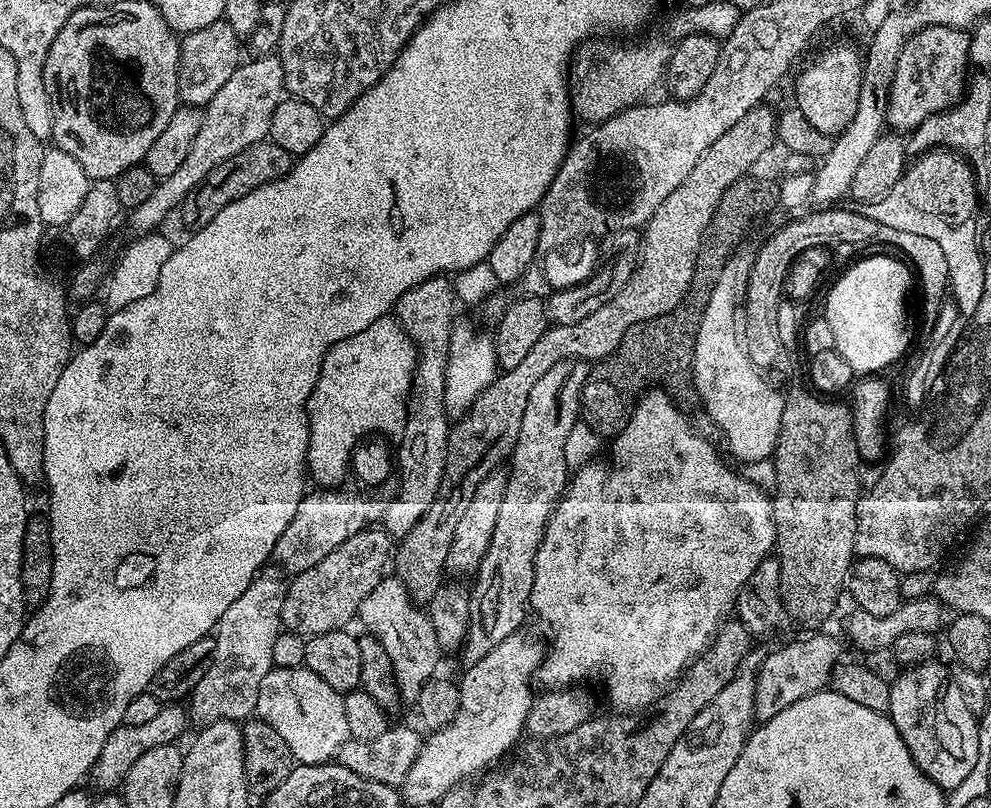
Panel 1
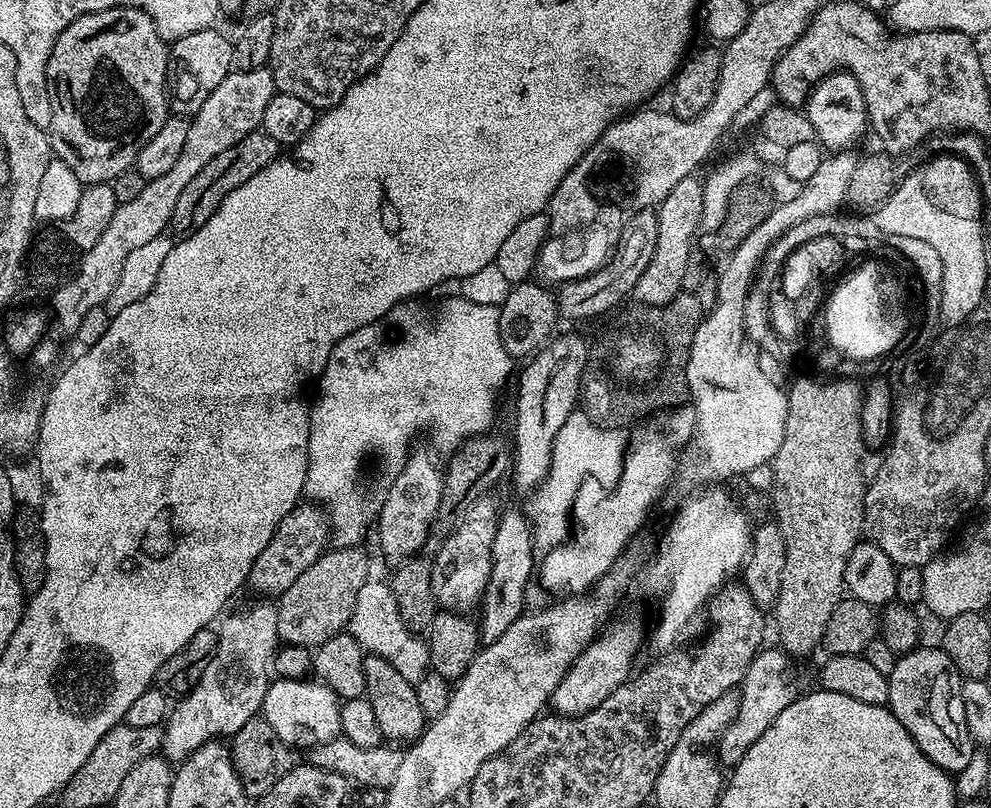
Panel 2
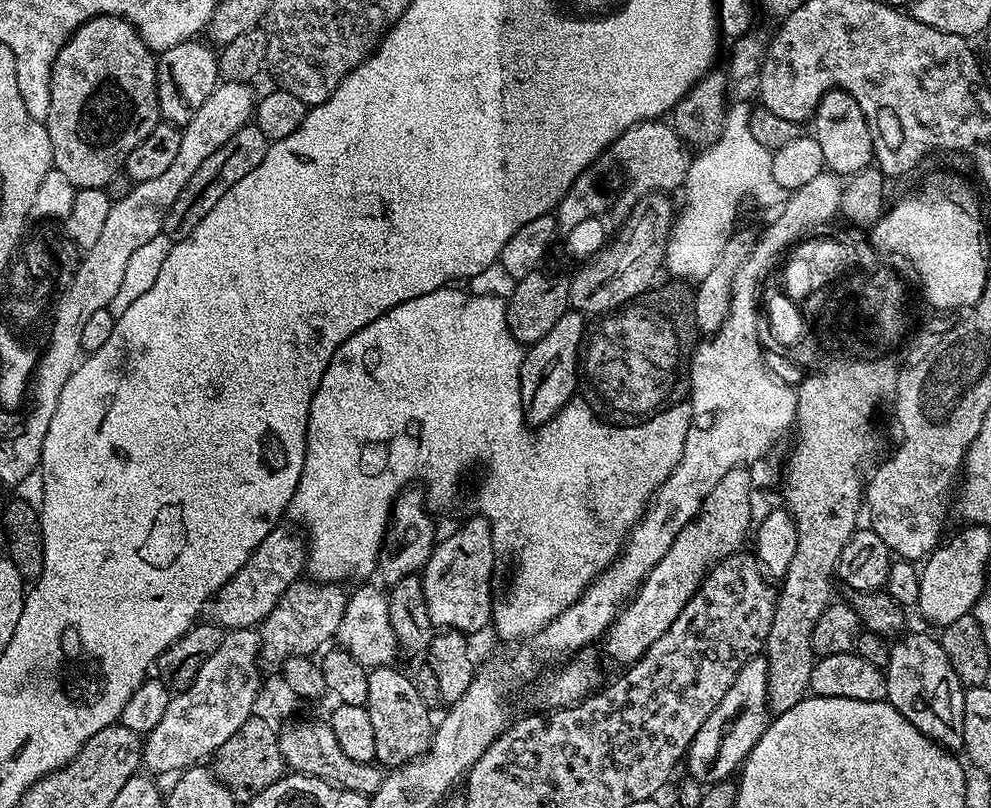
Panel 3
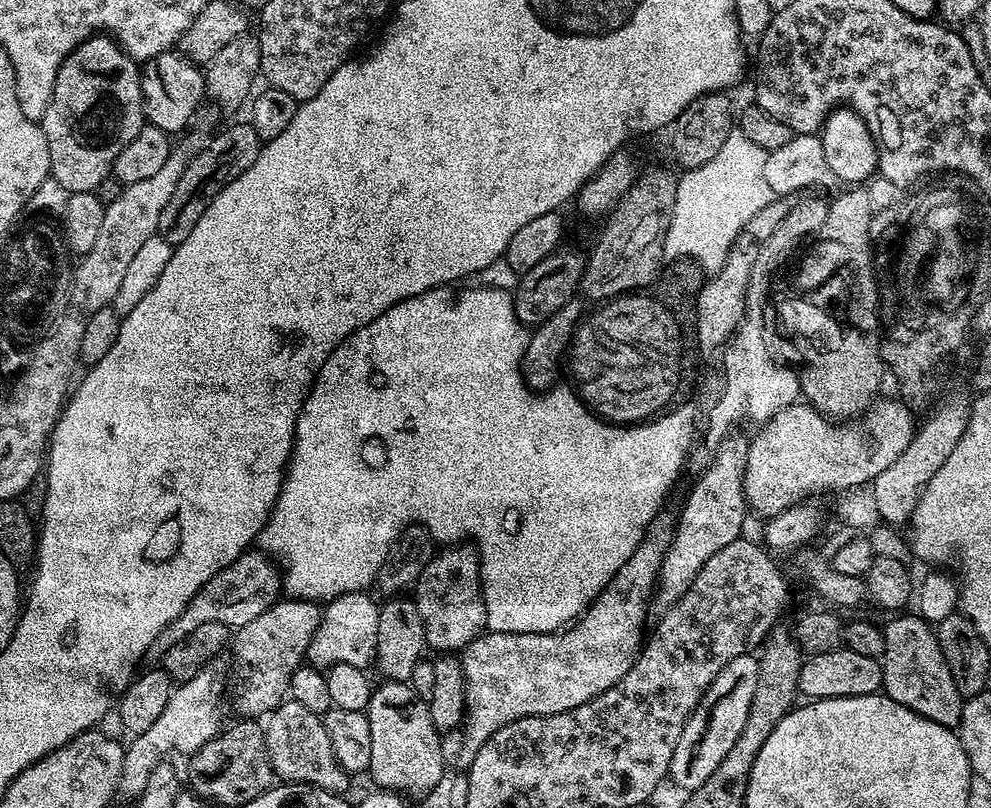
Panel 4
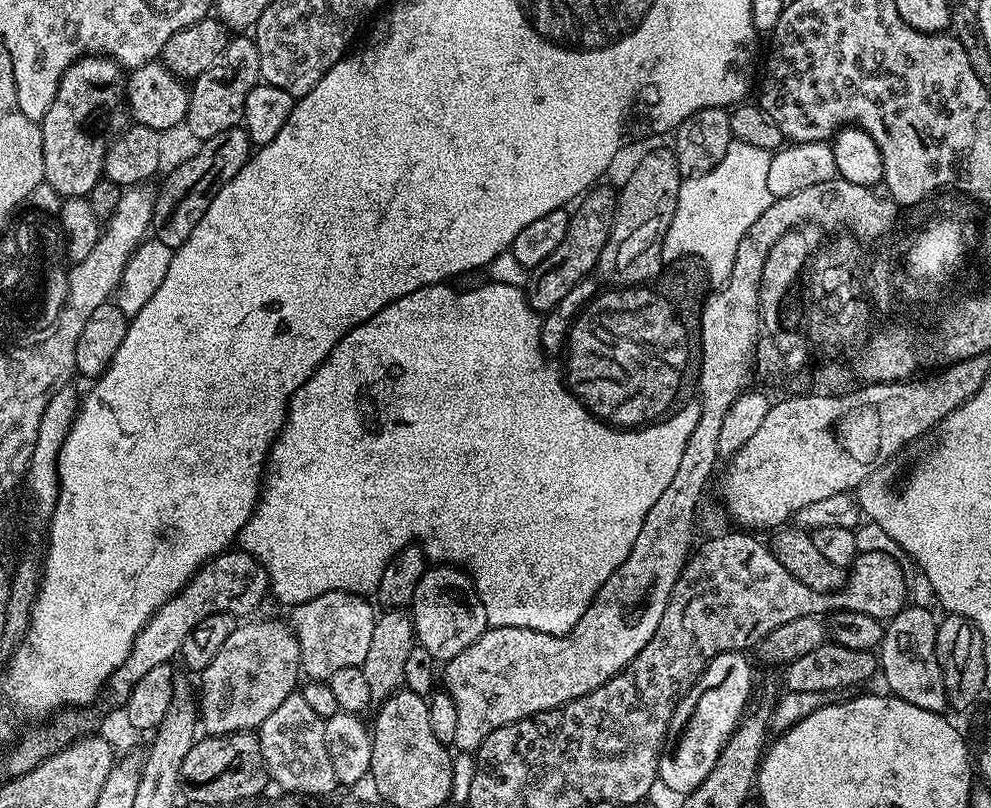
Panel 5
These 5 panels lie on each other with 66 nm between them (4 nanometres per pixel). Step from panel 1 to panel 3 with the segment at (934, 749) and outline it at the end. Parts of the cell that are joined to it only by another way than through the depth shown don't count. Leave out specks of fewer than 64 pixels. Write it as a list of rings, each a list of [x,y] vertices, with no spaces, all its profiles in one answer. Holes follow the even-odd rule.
[[[935,635],[907,636],[896,642],[901,644],[893,643],[890,647],[886,669],[887,701],[900,711],[906,722],[918,726],[918,730],[922,730],[922,734],[929,736],[935,744],[947,750],[963,749],[962,718],[966,689],[958,674],[954,674],[954,666],[950,666],[950,658],[946,658],[946,650],[942,650]]]

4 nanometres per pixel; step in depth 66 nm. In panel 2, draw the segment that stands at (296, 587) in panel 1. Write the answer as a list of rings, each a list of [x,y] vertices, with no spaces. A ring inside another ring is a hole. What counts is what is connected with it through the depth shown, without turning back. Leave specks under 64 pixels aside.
[[[363,547],[337,548],[325,551],[324,555],[305,570],[292,585],[278,597],[277,634],[284,644],[302,646],[314,650],[326,638],[334,638],[345,631],[348,619],[358,602],[358,590],[370,579],[368,556]]]

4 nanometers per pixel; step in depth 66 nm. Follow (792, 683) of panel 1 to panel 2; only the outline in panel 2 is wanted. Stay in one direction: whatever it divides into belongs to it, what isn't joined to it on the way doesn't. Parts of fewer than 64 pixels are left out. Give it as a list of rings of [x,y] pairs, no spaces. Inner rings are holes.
[[[761,647],[760,651],[756,653],[756,657],[746,670],[744,680],[738,685],[740,713],[736,715],[730,731],[722,740],[724,760],[728,766],[735,766],[744,757],[746,750],[750,750],[750,746],[754,746],[754,742],[758,742],[758,738],[762,738],[762,734],[766,734],[766,730],[772,725],[774,718],[778,718],[778,714],[782,714],[782,710],[786,710],[786,706],[790,706],[794,699],[792,672],[788,669],[790,657],[779,647],[768,647]]]

